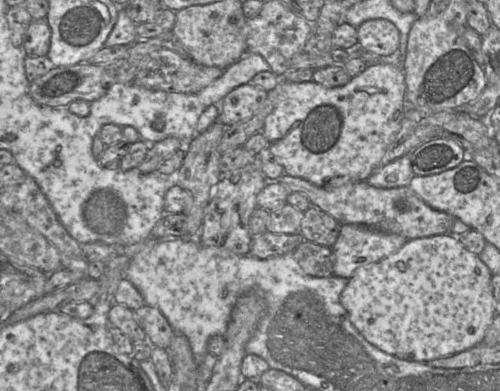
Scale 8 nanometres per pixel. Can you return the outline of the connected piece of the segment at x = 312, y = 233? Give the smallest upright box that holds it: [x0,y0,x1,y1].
[299,206,341,247]

